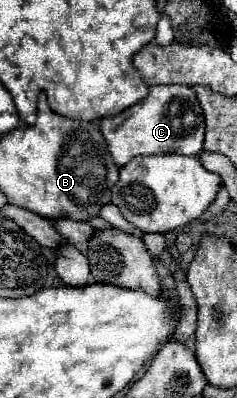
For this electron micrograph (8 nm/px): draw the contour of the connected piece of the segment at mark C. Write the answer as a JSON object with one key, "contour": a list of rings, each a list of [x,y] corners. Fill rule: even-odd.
{"contour":[[[154,85],[148,89],[144,101],[134,103],[118,115],[102,117],[100,131],[108,143],[110,155],[118,167],[126,165],[138,155],[198,155],[204,143],[204,117],[196,93],[186,85]]]}

